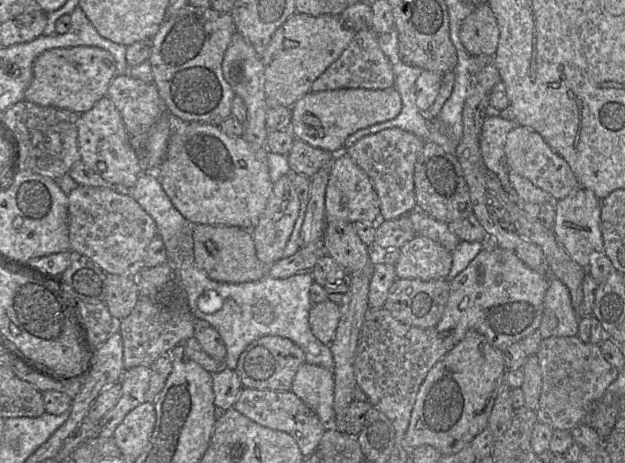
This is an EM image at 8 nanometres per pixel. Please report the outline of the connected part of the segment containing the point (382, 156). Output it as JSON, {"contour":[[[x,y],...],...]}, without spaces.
{"contour":[[[389,128],[359,139],[345,149],[353,161],[369,176],[378,195],[382,220],[392,220],[416,209],[414,167],[424,140],[400,128]]]}

